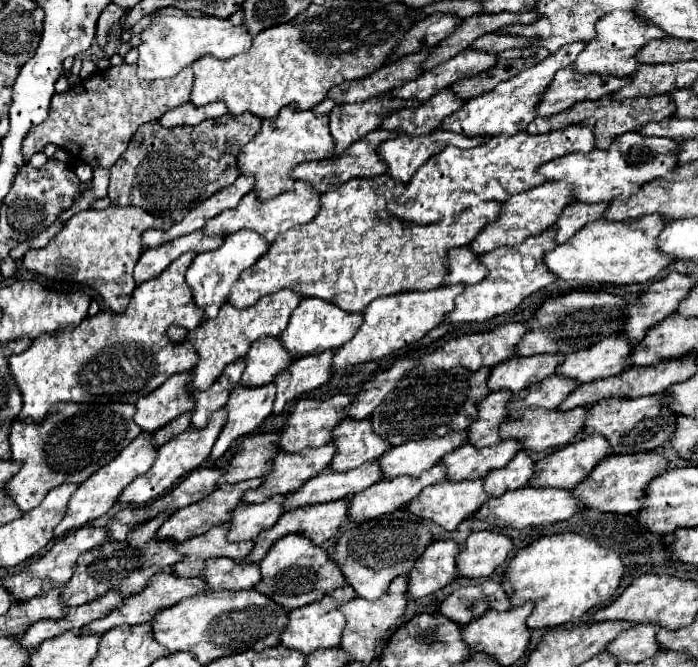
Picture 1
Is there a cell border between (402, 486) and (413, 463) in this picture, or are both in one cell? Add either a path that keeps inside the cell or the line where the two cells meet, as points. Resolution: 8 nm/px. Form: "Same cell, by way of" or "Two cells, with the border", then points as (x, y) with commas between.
Two cells, with the border (382, 478), (396, 479), (401, 475), (419, 476), (423, 471), (427, 471), (427, 469), (431, 469), (431, 467), (441, 462)

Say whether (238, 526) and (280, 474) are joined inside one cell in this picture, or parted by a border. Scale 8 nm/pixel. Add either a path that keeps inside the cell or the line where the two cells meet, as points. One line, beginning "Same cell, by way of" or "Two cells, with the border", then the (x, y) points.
Two cells, with the border (240, 502), (257, 504), (262, 503), (263, 501), (266, 501), (267, 499), (274, 497), (275, 495), (286, 496)

